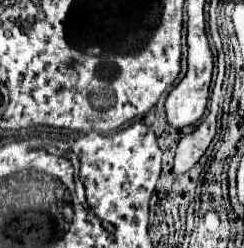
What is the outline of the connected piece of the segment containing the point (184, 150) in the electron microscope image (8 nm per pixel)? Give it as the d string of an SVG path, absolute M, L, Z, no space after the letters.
M219 56L217 58L217 77L215 86L210 97L209 116L187 136L179 140L177 154L175 154L175 174L183 174L191 170L199 158L205 154L209 148L211 140L215 138L217 130L217 118L219 115L220 103L222 100L223 78L219 78Z

